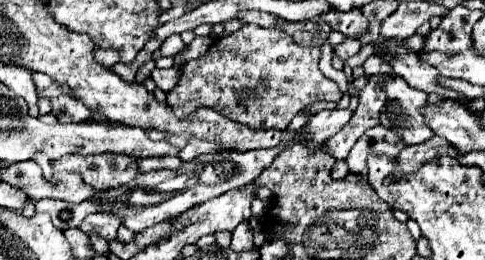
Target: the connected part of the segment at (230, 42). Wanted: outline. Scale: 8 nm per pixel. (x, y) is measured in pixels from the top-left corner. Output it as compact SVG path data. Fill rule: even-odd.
M245 24L237 32L219 38L197 60L181 68L181 80L167 92L167 104L177 116L189 116L197 108L213 108L225 118L249 128L287 128L293 116L313 102L341 100L339 86L319 70L321 48L303 48L281 28Z

